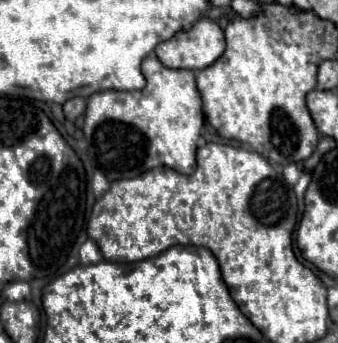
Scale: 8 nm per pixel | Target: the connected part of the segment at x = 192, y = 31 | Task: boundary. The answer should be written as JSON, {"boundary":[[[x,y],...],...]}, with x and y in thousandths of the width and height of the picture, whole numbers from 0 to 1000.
{"boundary":[[[592,50],[562,85],[527,90],[509,114],[491,114],[462,137],[462,160],[473,184],[503,201],[568,201],[568,207],[604,201],[627,190],[627,178],[639,178],[651,155],[663,155],[663,90],[633,55],[615,50]]]}

